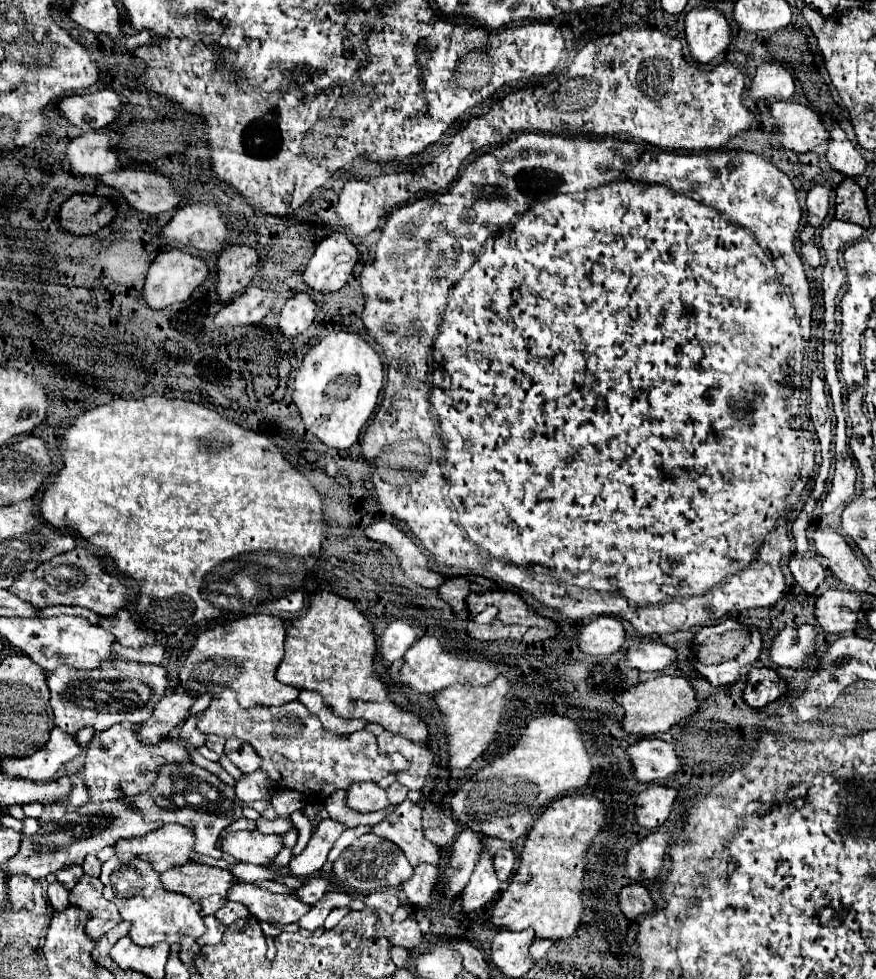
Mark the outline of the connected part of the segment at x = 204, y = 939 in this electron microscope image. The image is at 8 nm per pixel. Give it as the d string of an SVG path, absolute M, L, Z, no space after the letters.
M207 915L205 917L205 927L207 931L199 937L199 945L215 945L221 941L223 937L223 931L225 931L225 925L219 925L219 921L215 921L215 915Z

